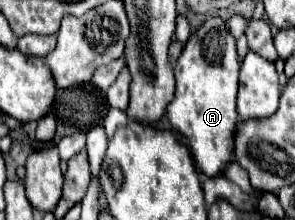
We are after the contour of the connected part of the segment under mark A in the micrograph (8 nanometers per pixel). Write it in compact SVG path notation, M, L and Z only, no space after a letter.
M210 18L188 38L174 70L176 94L168 106L168 118L172 126L188 138L196 166L206 176L218 176L232 160L232 136L238 124L238 70L240 60L236 54L236 38L222 18Z

